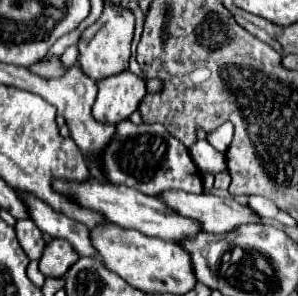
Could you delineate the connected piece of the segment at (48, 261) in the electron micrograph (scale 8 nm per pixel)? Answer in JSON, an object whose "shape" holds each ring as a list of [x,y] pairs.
{"shape":[[[52,239],[46,249],[44,255],[40,259],[40,271],[46,277],[64,277],[64,273],[78,261],[78,253],[72,249],[72,245],[68,245],[68,241],[62,239]]]}

